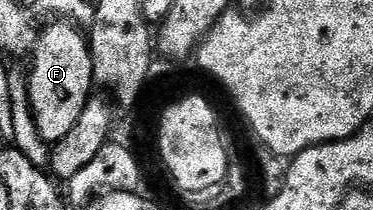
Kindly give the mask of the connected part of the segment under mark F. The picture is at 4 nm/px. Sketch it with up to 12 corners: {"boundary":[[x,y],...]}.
{"boundary":[[53,22],[29,71],[40,138],[65,138],[92,95],[88,37]]}

